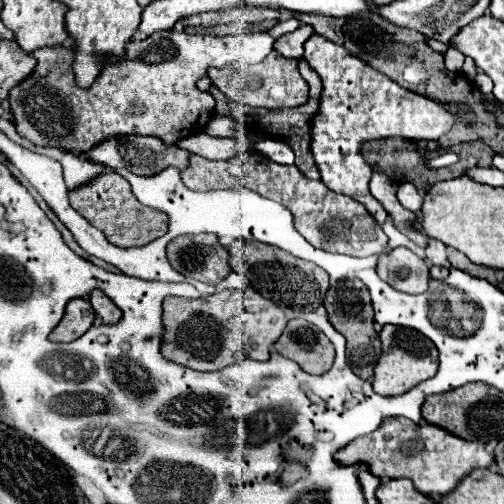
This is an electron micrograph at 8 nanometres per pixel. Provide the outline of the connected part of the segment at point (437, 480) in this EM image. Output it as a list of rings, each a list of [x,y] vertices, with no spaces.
[[[407,418],[383,420],[375,432],[349,442],[345,448],[337,450],[333,458],[341,466],[367,464],[369,472],[377,478],[409,478],[421,494],[433,500],[449,494],[467,472],[489,468],[495,462],[493,454],[489,454],[481,442],[467,442],[443,432],[443,428],[439,430],[431,424],[415,424]]]

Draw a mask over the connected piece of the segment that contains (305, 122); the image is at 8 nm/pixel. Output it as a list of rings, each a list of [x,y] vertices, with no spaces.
[[[301,58],[299,60],[299,72],[301,76],[307,80],[309,84],[309,100],[303,104],[303,106],[297,106],[297,108],[281,108],[281,110],[265,110],[265,122],[259,122],[259,118],[255,118],[255,124],[259,126],[265,126],[265,132],[271,136],[271,138],[283,138],[295,152],[295,166],[301,170],[301,174],[305,178],[311,178],[311,180],[317,180],[319,178],[319,172],[313,164],[313,158],[311,158],[311,152],[309,152],[309,120],[313,118],[313,112],[317,112],[317,104],[319,104],[319,96],[321,96],[321,80],[317,76],[317,72],[309,70],[309,64],[305,64],[305,60]]]

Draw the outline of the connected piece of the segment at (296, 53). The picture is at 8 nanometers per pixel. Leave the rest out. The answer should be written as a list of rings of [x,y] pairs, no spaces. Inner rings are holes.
[[[303,24],[303,26],[299,26],[295,32],[277,38],[277,40],[275,40],[275,50],[277,50],[279,54],[287,56],[287,58],[299,60],[299,58],[303,56],[303,44],[305,44],[305,40],[307,40],[309,36],[313,36],[313,30],[311,30],[311,26]]]

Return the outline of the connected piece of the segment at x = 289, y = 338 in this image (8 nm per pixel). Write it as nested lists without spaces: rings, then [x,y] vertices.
[[[289,320],[285,332],[275,342],[275,350],[297,362],[309,374],[323,374],[333,364],[333,344],[305,320]]]

